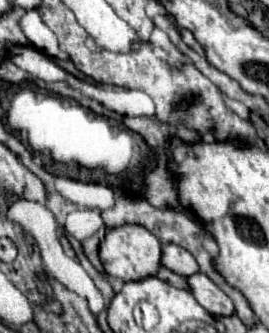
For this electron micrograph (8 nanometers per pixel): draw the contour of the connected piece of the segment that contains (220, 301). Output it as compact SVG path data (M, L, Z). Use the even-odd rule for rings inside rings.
M196 272L186 278L192 296L198 300L204 310L208 310L212 316L228 316L234 314L232 300L202 272Z

